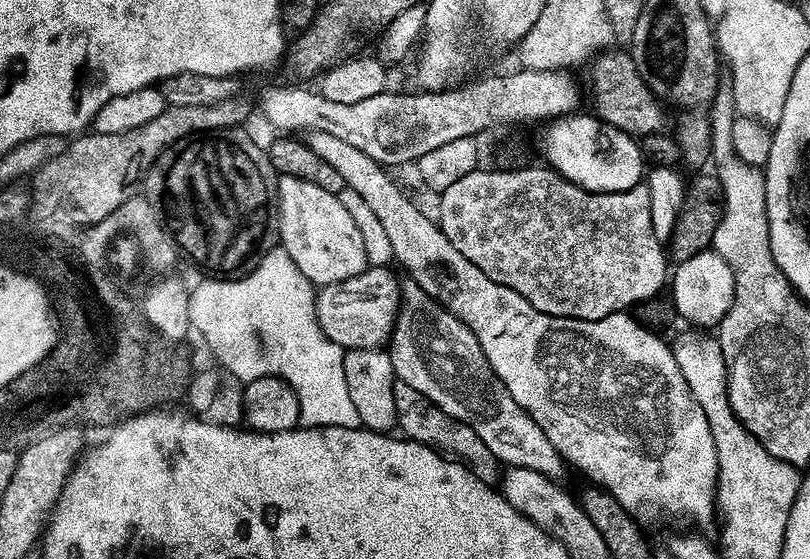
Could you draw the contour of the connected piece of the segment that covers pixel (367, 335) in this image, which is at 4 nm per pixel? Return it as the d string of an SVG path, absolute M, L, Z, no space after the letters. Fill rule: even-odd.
M371 265L354 277L330 283L316 292L316 321L326 336L340 348L381 348L391 339L402 302L402 288L399 288L390 270L387 265Z

